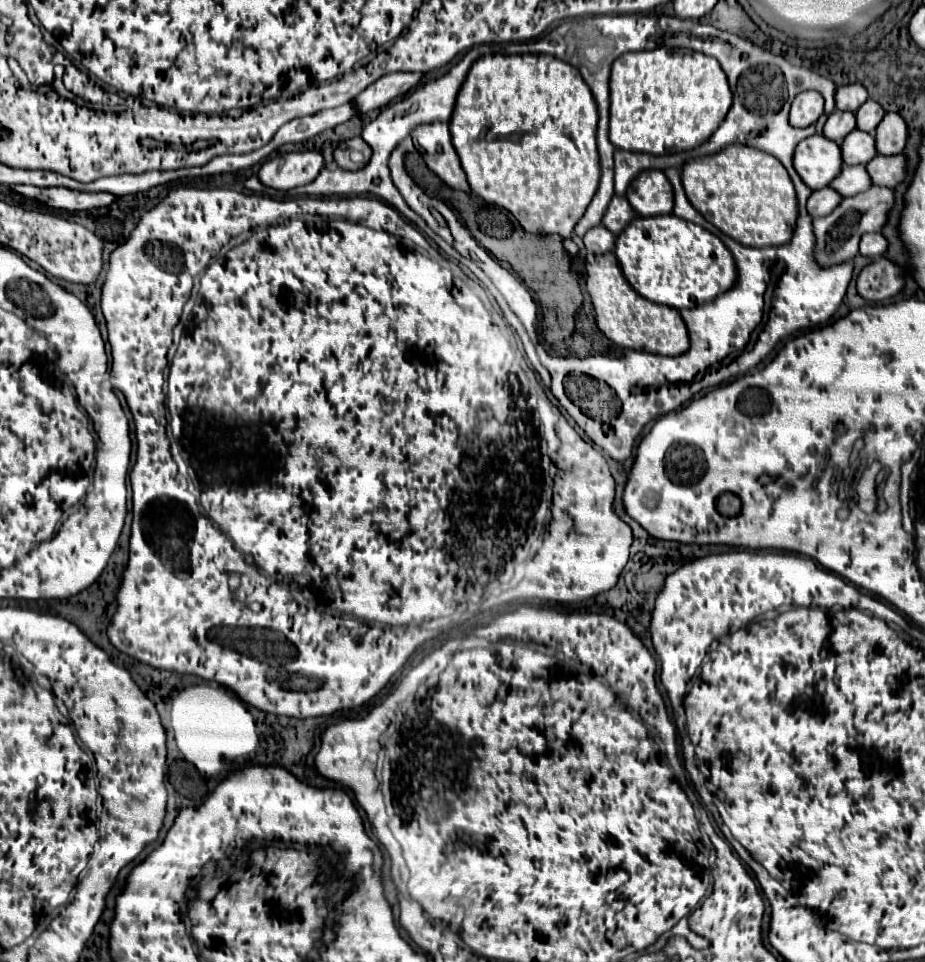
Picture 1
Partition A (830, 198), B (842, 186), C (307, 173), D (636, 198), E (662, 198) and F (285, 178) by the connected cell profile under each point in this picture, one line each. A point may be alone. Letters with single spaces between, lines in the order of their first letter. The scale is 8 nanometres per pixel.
A
B
C F
D E

